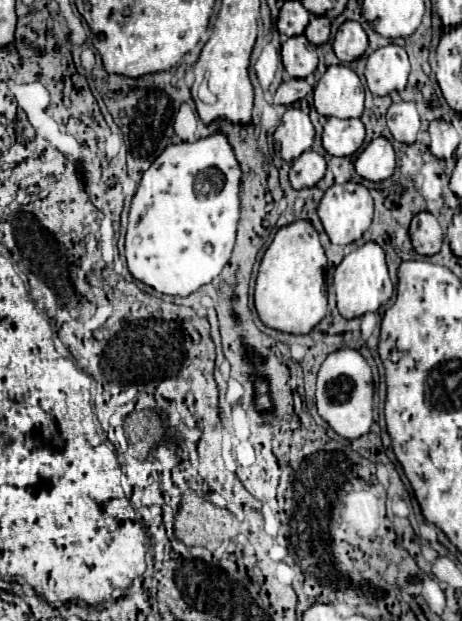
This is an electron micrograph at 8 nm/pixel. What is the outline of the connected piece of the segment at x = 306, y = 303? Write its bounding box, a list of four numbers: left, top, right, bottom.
[254,220,327,334]

